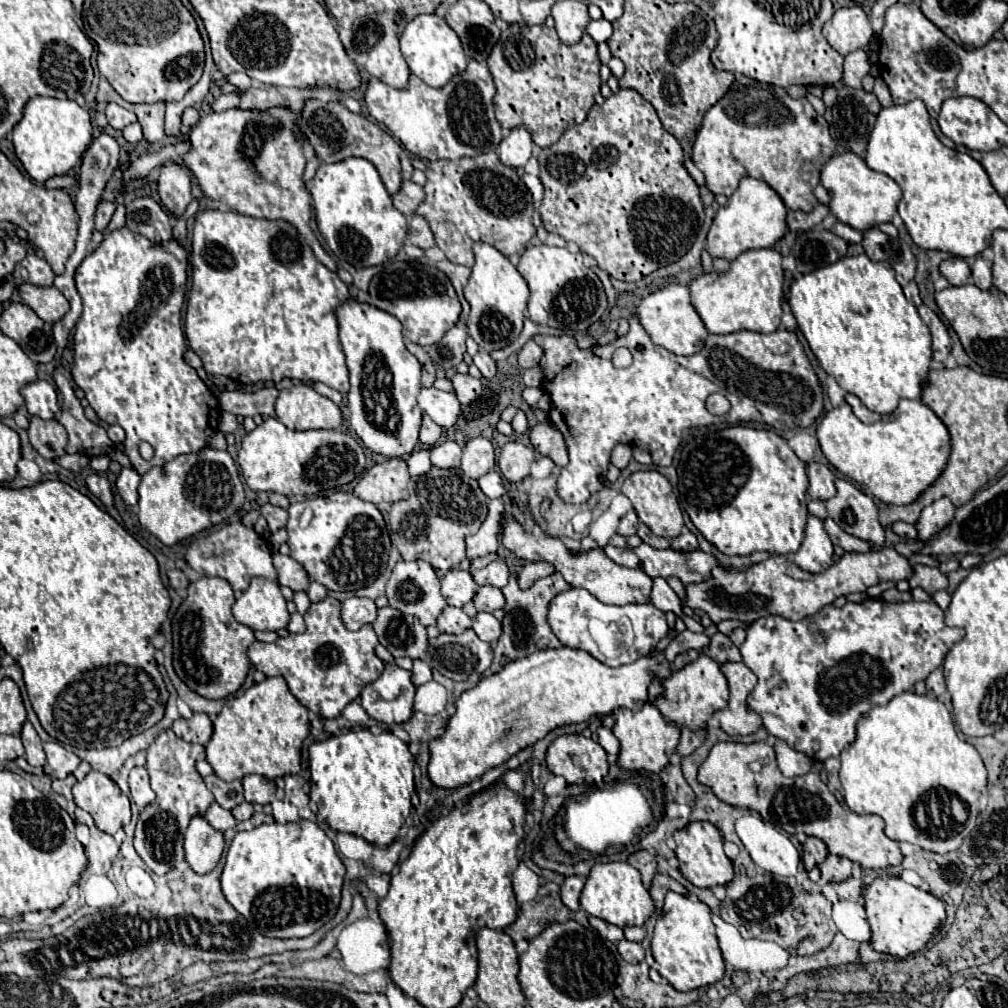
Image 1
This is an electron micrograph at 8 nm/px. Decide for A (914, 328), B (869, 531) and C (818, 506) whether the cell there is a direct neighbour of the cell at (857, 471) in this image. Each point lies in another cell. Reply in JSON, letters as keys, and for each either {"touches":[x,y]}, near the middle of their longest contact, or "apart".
{"A":{"touches":[897,404]},"B":{"touches":[859,487]},"C":"apart"}

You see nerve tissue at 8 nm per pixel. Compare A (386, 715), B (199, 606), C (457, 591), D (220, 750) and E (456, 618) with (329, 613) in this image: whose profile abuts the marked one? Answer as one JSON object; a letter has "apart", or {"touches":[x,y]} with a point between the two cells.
{"A":{"touches":[372,681]},"B":{"touches":[248,655]},"C":"apart","D":{"touches":[290,690]},"E":"apart"}

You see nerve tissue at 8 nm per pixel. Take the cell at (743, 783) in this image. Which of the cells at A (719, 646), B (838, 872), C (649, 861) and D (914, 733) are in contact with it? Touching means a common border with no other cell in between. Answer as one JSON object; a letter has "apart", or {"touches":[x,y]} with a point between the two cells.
{"A":"apart","B":{"touches":[843,856]},"C":"apart","D":{"touches":[874,814]}}

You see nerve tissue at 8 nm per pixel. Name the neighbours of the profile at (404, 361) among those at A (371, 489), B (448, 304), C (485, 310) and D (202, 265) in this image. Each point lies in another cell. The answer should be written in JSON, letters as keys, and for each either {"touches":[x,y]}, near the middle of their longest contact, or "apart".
{"A":{"touches":[391,457]},"B":{"touches":[392,316]},"C":"apart","D":{"touches":[341,347]}}

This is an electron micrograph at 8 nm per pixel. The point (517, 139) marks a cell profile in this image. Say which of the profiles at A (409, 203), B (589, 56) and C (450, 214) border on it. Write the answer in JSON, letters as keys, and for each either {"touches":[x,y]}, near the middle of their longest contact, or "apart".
{"A":"apart","B":{"touches":[526,130]},"C":{"touches":[503,163]}}

